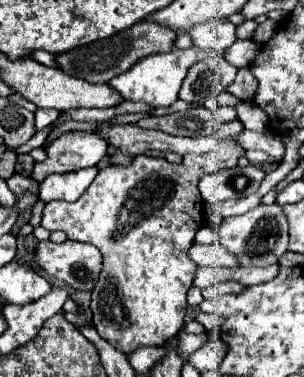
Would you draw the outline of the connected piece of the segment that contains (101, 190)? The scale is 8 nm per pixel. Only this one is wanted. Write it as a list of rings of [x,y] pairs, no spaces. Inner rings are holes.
[[[226,139],[222,143],[218,143],[218,149],[214,153],[208,153],[208,155],[186,155],[182,165],[172,165],[168,163],[166,159],[156,159],[156,157],[146,157],[146,155],[138,155],[132,165],[128,167],[106,167],[106,169],[100,169],[96,179],[92,181],[92,185],[80,195],[78,201],[74,203],[66,203],[66,201],[50,201],[46,203],[44,211],[42,211],[42,227],[48,229],[48,231],[64,231],[68,235],[68,239],[74,239],[74,241],[82,241],[82,243],[92,243],[96,245],[102,255],[104,255],[104,271],[102,271],[102,277],[96,285],[96,289],[92,291],[92,303],[90,303],[90,309],[94,313],[94,327],[98,331],[98,335],[102,339],[106,339],[112,347],[116,347],[118,351],[122,351],[124,355],[130,355],[132,351],[136,351],[138,347],[162,347],[166,345],[172,337],[178,335],[178,331],[182,329],[184,325],[184,315],[186,315],[186,293],[188,289],[192,287],[192,279],[194,279],[194,273],[196,273],[196,265],[190,265],[190,259],[186,257],[186,249],[194,243],[194,235],[196,231],[204,225],[204,201],[196,189],[198,181],[204,177],[204,175],[210,175],[210,173],[216,173],[220,169],[226,169],[226,167],[236,167],[238,165],[238,159],[244,155],[244,149],[242,145],[236,141],[236,139]]]

